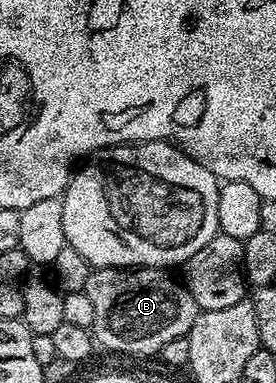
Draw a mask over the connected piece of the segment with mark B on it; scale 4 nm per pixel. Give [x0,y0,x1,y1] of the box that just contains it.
[84,268,198,356]

